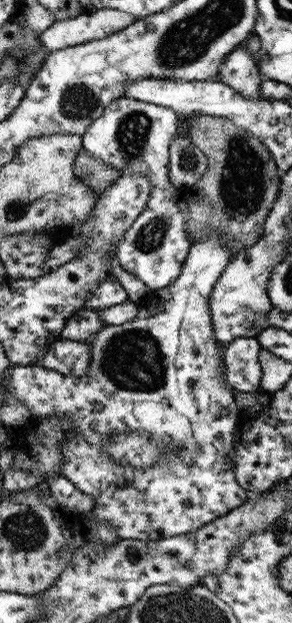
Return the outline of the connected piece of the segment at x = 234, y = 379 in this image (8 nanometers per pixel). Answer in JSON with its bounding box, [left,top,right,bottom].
[225,337,262,393]

